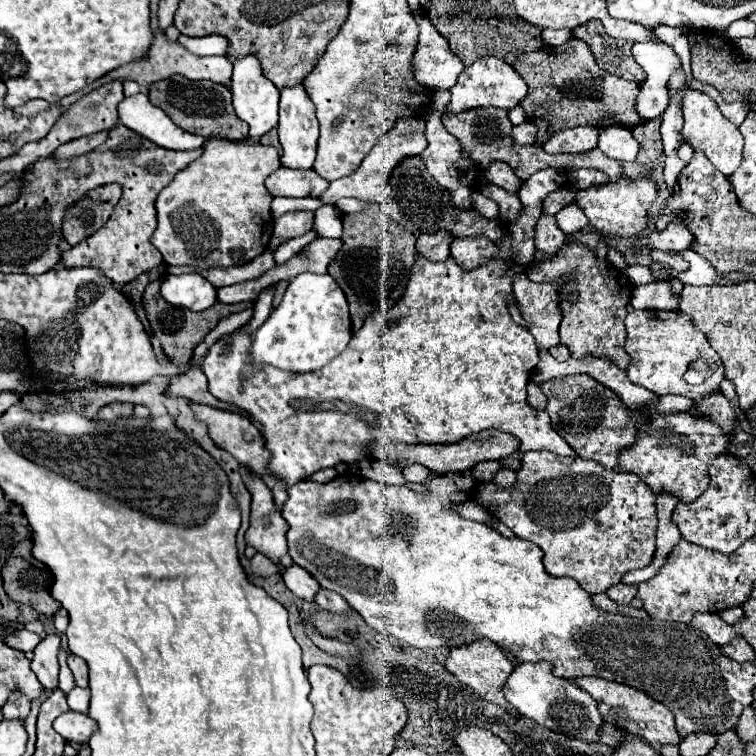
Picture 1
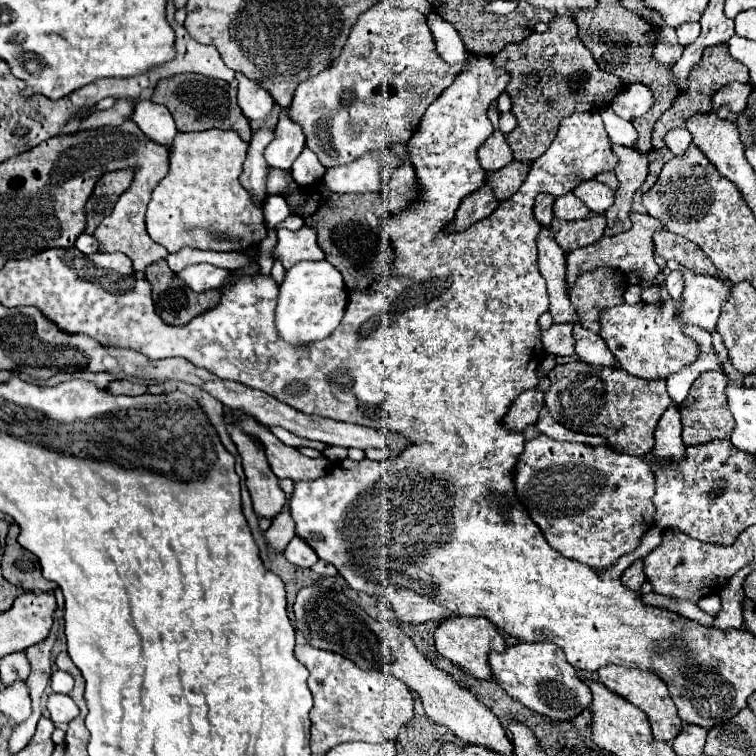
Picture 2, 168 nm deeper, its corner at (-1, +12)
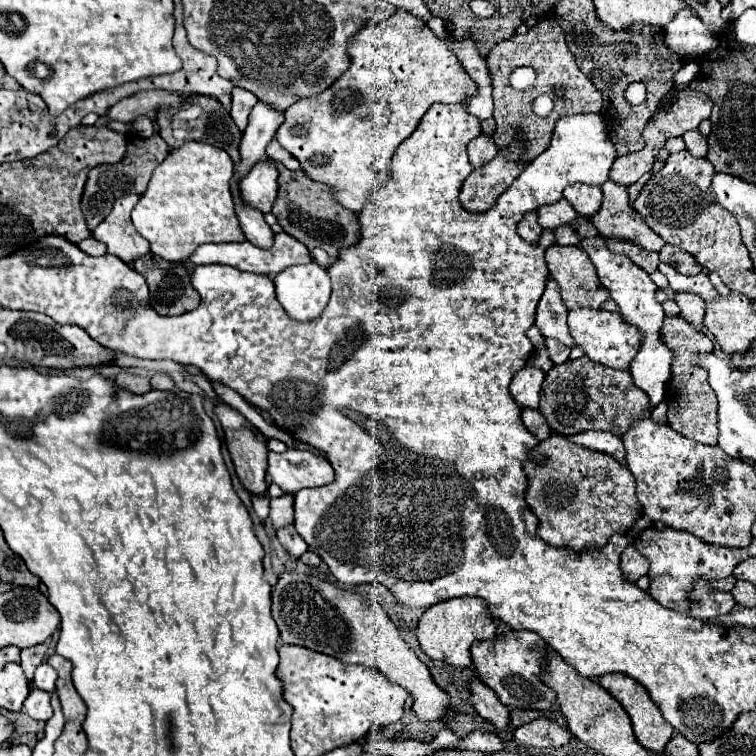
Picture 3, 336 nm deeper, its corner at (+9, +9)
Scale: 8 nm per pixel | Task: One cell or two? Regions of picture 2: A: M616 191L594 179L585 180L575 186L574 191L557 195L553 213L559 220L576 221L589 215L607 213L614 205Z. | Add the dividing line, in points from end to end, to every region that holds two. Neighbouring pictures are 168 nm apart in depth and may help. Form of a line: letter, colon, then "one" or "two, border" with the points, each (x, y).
A: two, border (573, 191), (572, 193), (592, 213)

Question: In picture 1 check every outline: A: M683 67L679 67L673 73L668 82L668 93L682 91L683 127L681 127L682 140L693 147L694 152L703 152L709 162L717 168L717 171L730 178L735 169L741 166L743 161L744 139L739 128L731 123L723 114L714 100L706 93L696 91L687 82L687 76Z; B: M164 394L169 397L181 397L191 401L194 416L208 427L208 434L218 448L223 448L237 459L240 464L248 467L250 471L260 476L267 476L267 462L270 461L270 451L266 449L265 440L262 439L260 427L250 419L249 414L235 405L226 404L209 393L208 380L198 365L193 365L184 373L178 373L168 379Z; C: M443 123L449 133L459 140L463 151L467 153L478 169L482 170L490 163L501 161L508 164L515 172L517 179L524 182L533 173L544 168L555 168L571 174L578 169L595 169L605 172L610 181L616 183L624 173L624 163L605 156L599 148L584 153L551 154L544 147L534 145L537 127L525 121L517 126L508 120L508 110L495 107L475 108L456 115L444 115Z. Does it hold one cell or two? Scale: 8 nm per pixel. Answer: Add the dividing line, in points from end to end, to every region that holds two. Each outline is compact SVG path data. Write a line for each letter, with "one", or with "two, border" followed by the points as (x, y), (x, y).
A: one
B: two, border (192, 403), (203, 403), (220, 409), (229, 409), (248, 417)
C: two, border (512, 125), (509, 135), (515, 142), (533, 145)

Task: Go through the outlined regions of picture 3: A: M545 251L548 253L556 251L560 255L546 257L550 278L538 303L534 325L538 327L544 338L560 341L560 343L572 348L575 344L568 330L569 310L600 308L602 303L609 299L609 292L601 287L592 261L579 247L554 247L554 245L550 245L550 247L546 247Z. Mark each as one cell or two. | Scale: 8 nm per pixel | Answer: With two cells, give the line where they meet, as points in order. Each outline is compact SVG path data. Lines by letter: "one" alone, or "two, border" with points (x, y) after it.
A: two, border (550, 277), (559, 291), (560, 300), (568, 310)

